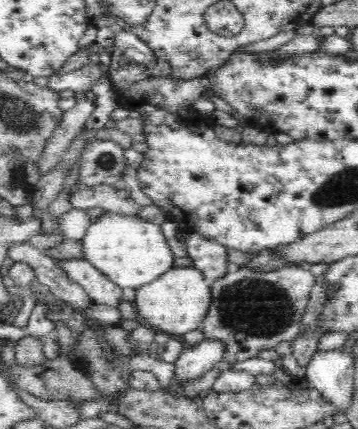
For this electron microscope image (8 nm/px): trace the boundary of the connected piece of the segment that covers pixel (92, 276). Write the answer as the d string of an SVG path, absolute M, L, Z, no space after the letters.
M56 257L52 259L55 264L77 283L90 300L98 303L118 305L122 297L122 288L112 283L103 273L96 271L91 263L84 258Z

